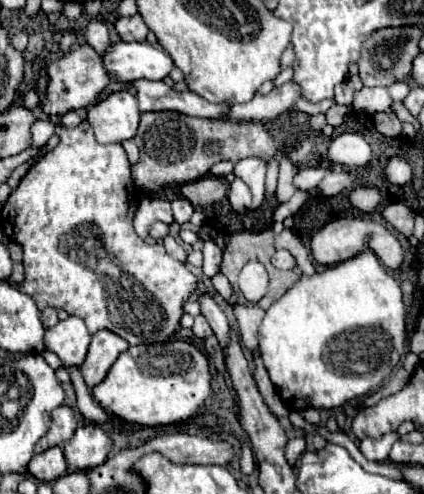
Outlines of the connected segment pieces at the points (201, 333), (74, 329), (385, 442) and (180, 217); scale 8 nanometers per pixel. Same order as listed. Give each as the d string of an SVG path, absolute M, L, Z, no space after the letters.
M197 315L197 317L195 317L193 333L195 333L197 337L201 337L201 339L207 339L209 335L213 335L213 331L211 331L211 327L209 327L209 323L205 321L205 317L203 317L203 315Z
M79 317L59 321L45 333L45 347L53 351L65 365L79 367L85 361L91 335Z
M397 433L383 435L381 439L365 437L365 439L361 439L359 449L361 449L361 453L363 453L369 461L385 461L385 459L387 459L387 455L389 455L391 445L393 445L397 439L399 439L399 437L397 437Z
M177 197L177 199L173 199L171 203L173 203L175 221L177 221L179 225L181 225L181 223L187 223L189 217L191 217L191 213L193 213L193 205L191 205L187 199L183 199L183 197Z

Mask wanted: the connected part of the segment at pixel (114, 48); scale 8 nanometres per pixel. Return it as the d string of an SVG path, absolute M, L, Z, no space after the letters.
M117 43L111 45L109 53L103 55L103 65L111 77L119 83L129 83L135 79L163 81L175 63L169 53L155 49L151 43Z

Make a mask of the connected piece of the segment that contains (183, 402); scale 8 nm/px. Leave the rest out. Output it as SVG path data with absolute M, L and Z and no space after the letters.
M171 339L167 343L151 343L151 345L137 345L129 347L119 355L119 359L109 369L105 381L91 389L95 401L115 413L117 417L137 423L137 425L173 425L183 423L199 413L199 409L211 399L211 371L209 371L209 359L207 355L191 341L183 339Z

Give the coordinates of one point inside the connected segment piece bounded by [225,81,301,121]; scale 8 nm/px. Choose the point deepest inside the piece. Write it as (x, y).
(262, 107)

